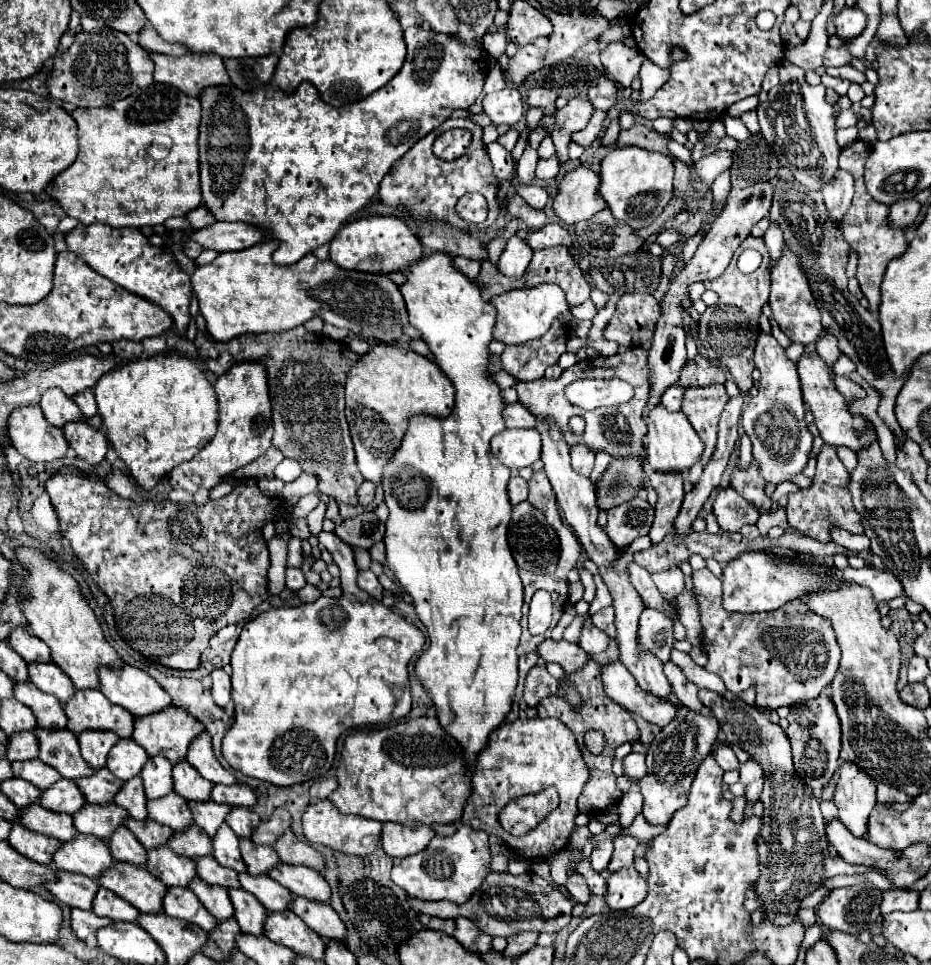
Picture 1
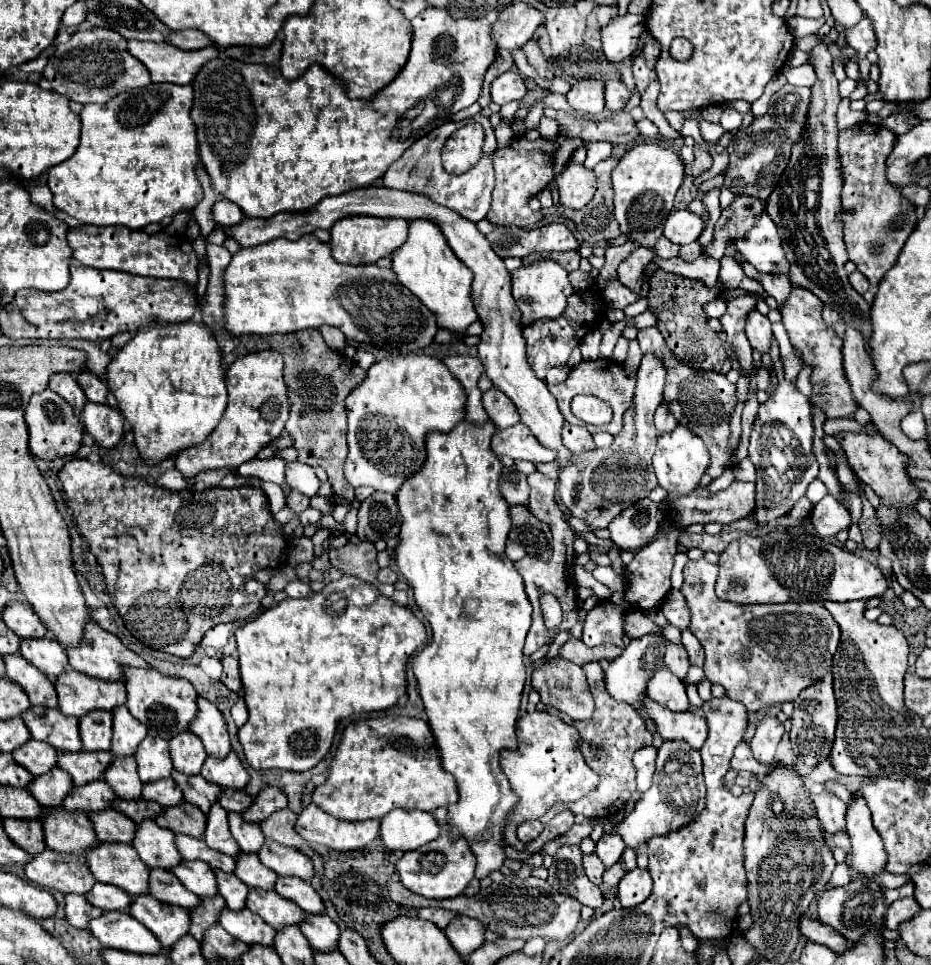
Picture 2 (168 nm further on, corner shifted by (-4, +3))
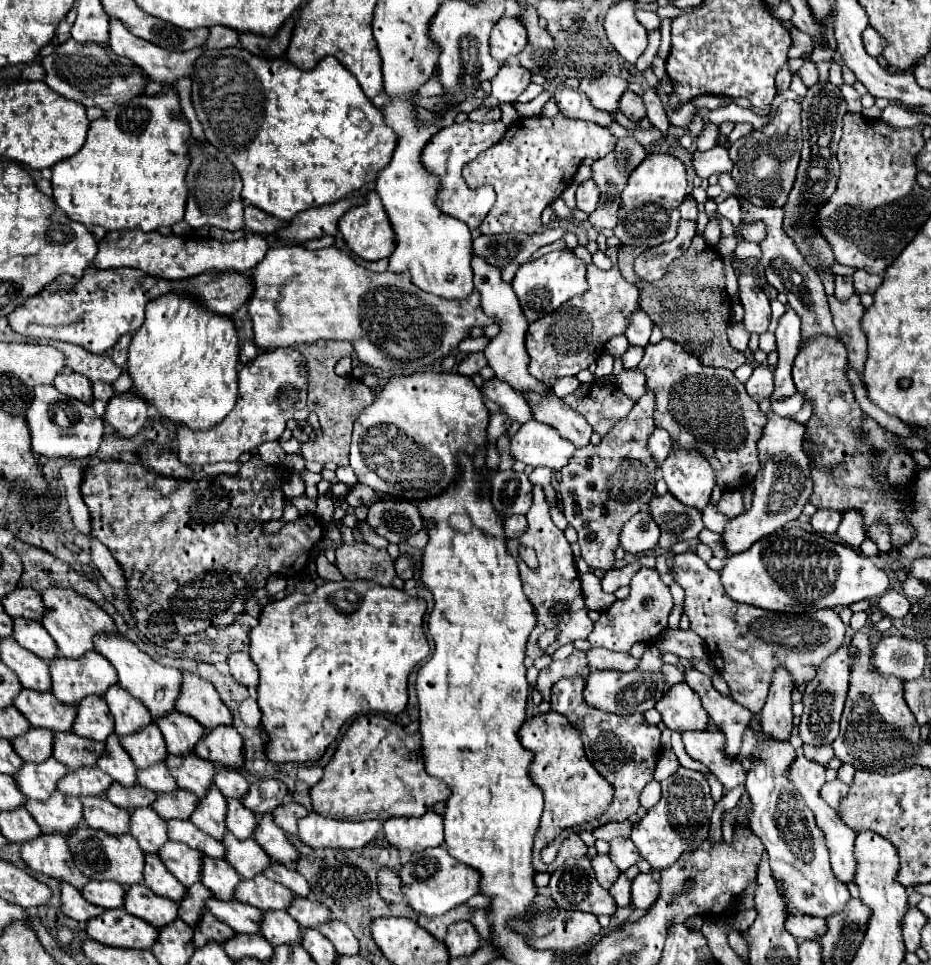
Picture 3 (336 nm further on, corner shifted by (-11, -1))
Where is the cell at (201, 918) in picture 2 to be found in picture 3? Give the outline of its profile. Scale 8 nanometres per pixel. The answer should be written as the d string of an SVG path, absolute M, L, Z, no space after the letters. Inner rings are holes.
M202 883L192 885L192 889L186 889L184 901L180 901L180 905L178 905L178 909L180 909L178 917L184 919L190 927L196 927L196 923L202 917L202 911L206 907L208 897L212 897L212 893Z

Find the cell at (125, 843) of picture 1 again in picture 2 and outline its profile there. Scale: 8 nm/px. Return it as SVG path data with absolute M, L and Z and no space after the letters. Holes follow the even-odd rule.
M105 809L103 813L93 813L89 815L93 821L93 829L95 835L101 843L127 843L133 845L133 837L135 837L135 823L125 817L123 813L115 811L115 809Z

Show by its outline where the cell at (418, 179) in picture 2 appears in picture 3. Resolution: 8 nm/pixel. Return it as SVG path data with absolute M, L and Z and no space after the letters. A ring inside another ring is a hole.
M474 121L454 123L450 127L444 127L440 133L436 133L428 143L428 147L446 147L446 149L436 149L436 153L432 153L432 155L428 155L428 149L424 149L424 155L422 155L424 167L430 169L432 173L440 175L440 195L438 195L440 209L444 209L444 213L450 213L456 219L464 221L470 229L476 229L482 223L482 219L486 217L486 213L494 205L496 193L488 185L472 191L466 185L466 181L462 179L462 167L466 163L470 163L478 153L482 153L488 147L492 147L494 143L498 143L504 137L504 133L506 133L506 125L502 121L494 121L494 123L474 123Z

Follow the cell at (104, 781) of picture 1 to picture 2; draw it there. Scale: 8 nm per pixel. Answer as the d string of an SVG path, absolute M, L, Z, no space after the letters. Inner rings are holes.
M111 751L59 753L59 765L73 777L75 785L87 785L89 781L99 781L111 763L113 763Z

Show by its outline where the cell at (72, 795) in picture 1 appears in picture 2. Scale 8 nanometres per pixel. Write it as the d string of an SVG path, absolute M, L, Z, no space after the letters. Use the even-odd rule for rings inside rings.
M59 767L51 769L41 777L35 777L33 783L29 785L33 797L45 807L63 807L61 801L65 799L65 795L71 793L71 789L73 789L73 777L69 777L69 773L65 773Z

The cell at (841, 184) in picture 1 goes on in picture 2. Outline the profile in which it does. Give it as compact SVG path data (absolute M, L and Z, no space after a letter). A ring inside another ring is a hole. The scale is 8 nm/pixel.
M843 99L839 103L839 109L837 109L837 129L839 131L845 131L845 129L861 123L861 119L865 119L865 111L851 111L849 99Z

